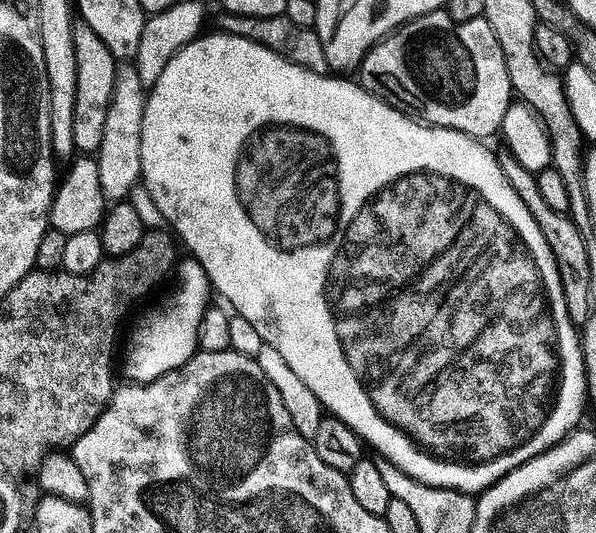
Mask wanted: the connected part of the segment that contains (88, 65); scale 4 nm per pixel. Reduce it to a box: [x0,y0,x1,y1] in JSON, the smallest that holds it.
[74,26,118,154]

